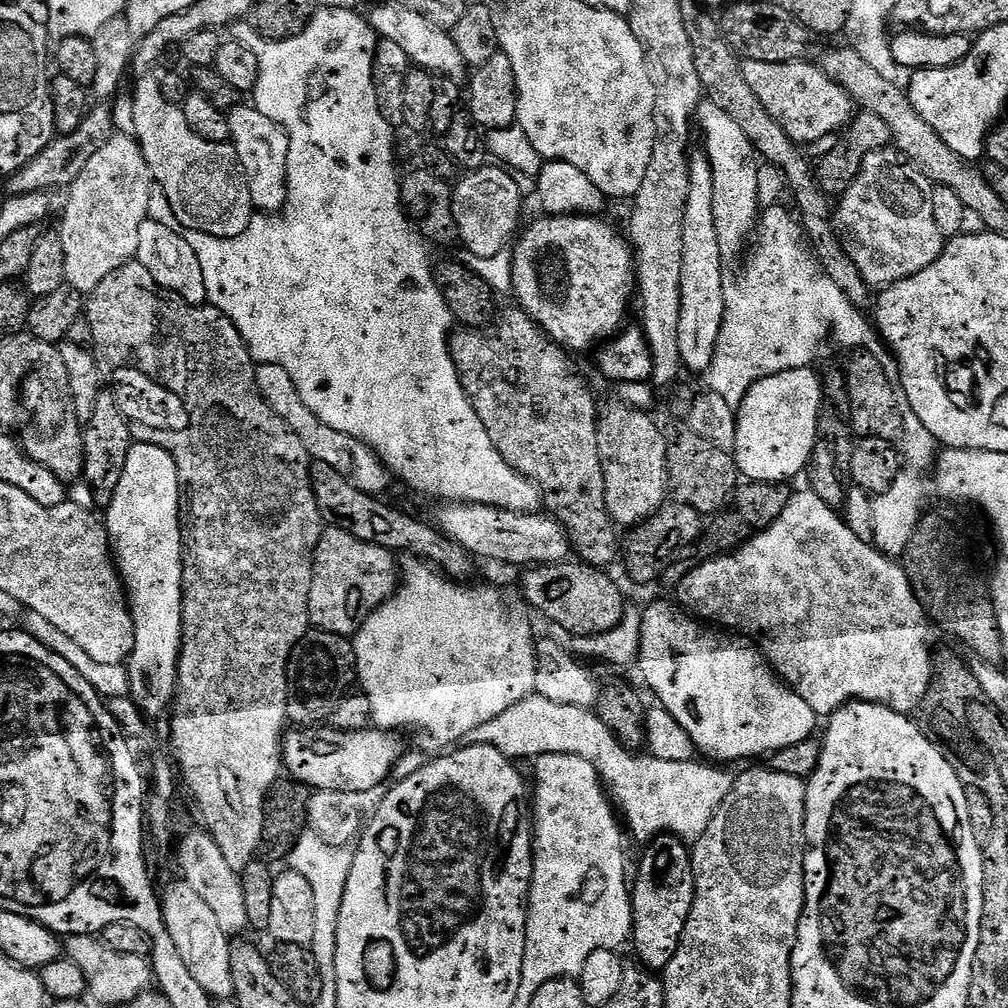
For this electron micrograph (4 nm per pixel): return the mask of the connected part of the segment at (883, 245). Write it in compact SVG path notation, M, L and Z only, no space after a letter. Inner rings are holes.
M889 146L865 158L862 170L858 170L858 178L854 178L844 195L839 197L832 224L836 228L842 250L850 254L850 262L858 266L862 278L873 289L883 290L889 284L926 270L926 266L933 264L942 254L946 237L938 234L938 226L934 226L933 187L932 181L927 180L919 168L900 155L895 147Z

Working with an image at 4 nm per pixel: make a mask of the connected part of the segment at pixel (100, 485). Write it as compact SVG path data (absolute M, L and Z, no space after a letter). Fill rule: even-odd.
M101 390L96 396L92 411L87 413L84 433L84 475L83 483L92 491L96 506L106 506L114 498L114 490L118 490L118 482L122 479L122 466L126 466L126 454L130 454L133 438L130 434L128 419L116 404L114 394L110 390Z

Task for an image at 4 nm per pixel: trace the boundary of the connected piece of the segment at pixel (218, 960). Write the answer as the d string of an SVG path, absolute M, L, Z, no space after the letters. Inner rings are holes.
M177 882L177 884L169 886L168 893L163 893L162 907L168 933L170 938L174 938L174 946L178 946L178 954L182 954L182 962L186 962L186 970L190 970L190 978L194 978L198 982L198 986L202 986L202 990L206 990L206 994L212 997L213 1001L231 1001L236 994L234 974L230 974L232 944L228 935L222 930L222 926L216 921L215 915L210 911L210 906L206 906L206 902L202 902L202 898L198 898L198 894L194 890L190 890L188 884Z

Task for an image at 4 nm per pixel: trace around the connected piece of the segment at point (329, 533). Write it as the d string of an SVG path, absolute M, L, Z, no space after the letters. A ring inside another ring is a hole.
M325 527L312 559L308 619L313 629L355 637L366 618L392 597L398 587L397 557L387 548L367 544L346 530Z

